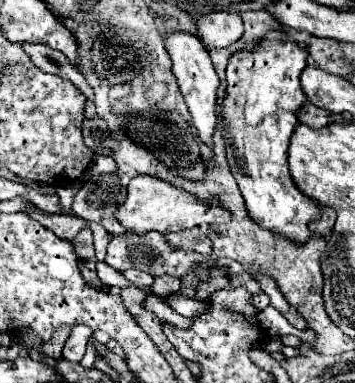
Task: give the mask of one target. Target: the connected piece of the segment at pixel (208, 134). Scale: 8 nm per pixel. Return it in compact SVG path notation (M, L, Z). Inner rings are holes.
M170 32L166 34L166 50L172 58L172 72L178 80L178 88L184 96L184 102L192 114L192 124L198 128L198 136L200 140L212 148L214 142L212 142L212 136L214 136L214 128L216 128L216 90L218 90L218 74L212 66L212 60L208 56L208 50L204 48L204 44L188 34L188 32Z

